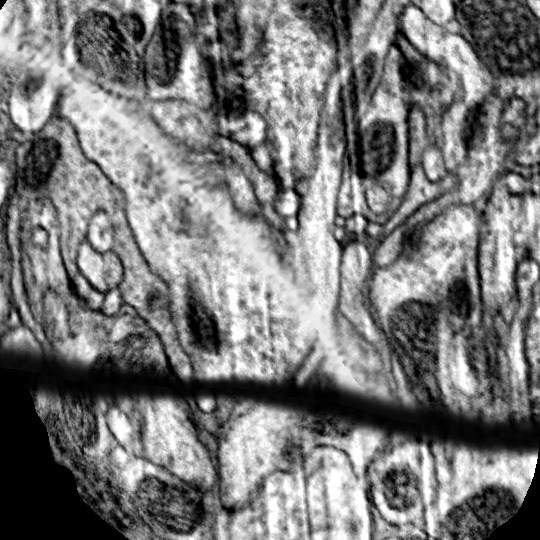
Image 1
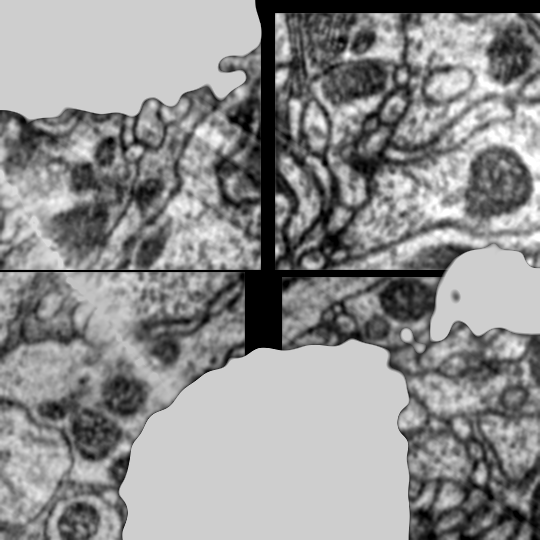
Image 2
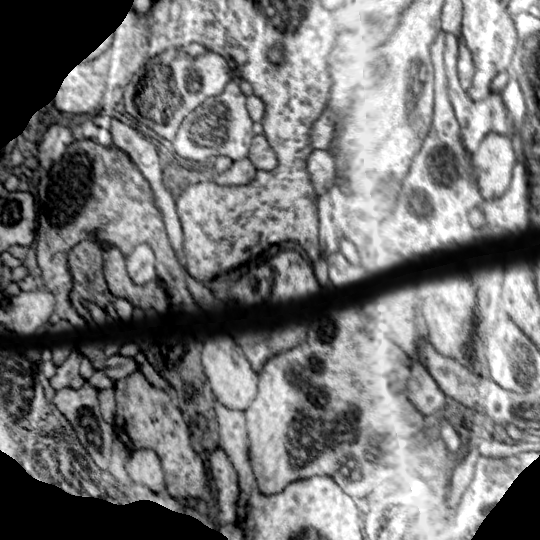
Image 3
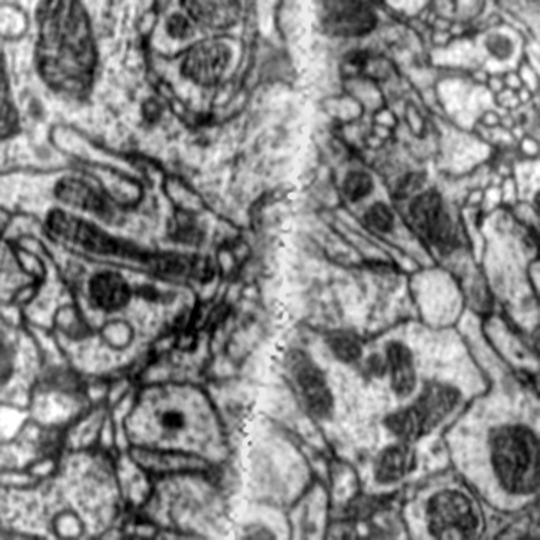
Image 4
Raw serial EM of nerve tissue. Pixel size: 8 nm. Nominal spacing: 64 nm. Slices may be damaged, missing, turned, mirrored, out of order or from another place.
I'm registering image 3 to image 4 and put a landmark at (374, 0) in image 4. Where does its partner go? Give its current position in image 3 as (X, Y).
(36, 209)

